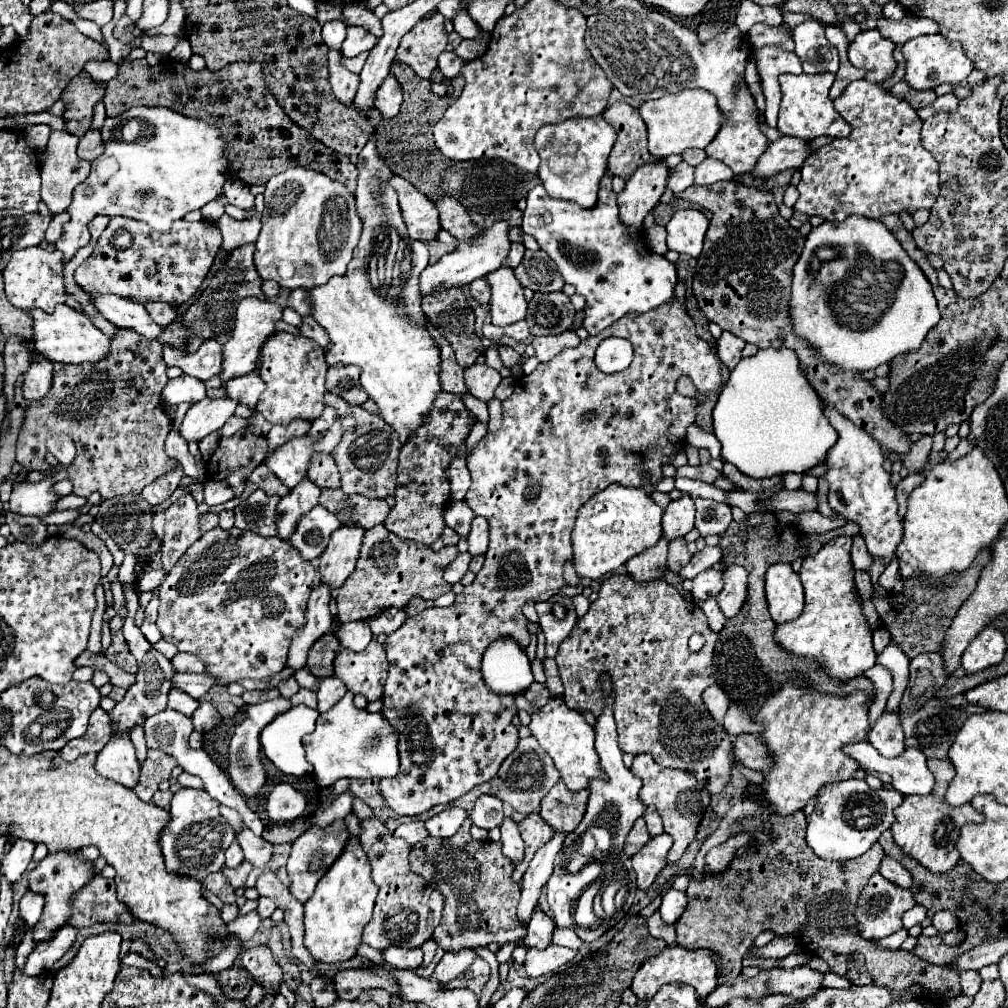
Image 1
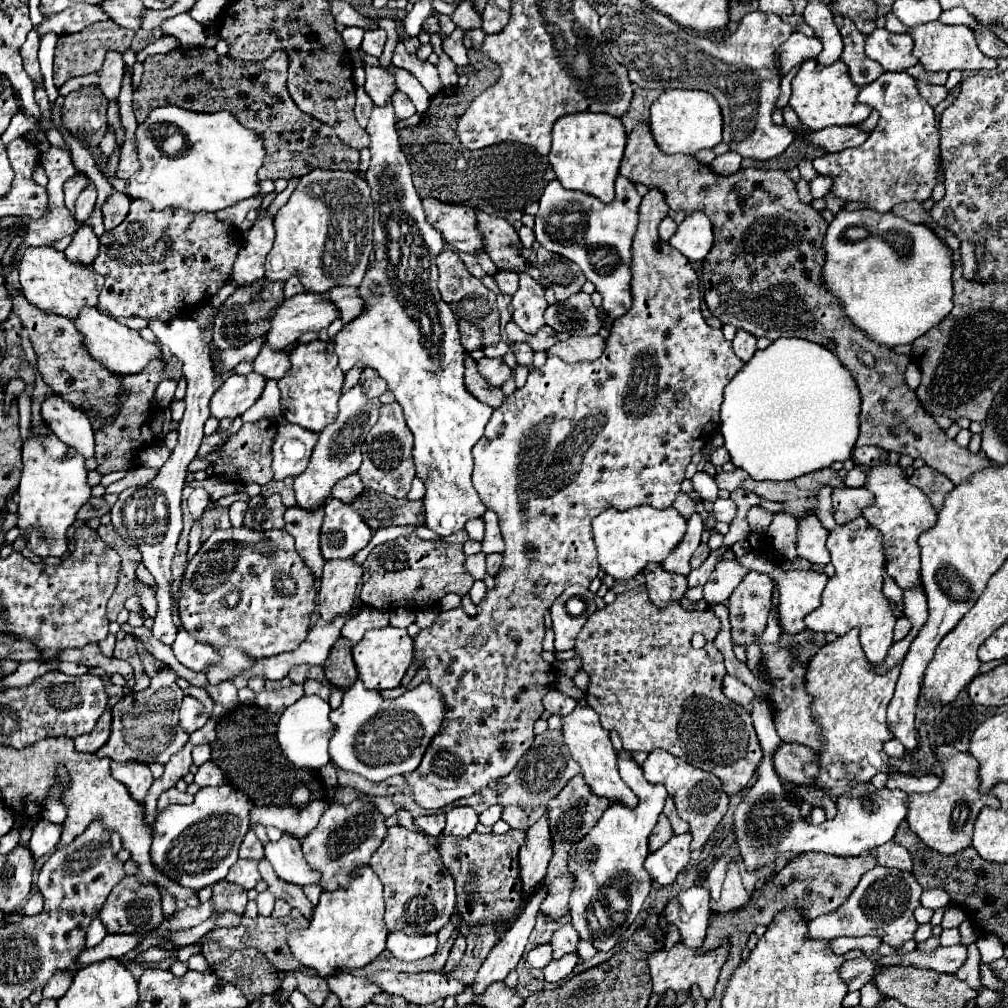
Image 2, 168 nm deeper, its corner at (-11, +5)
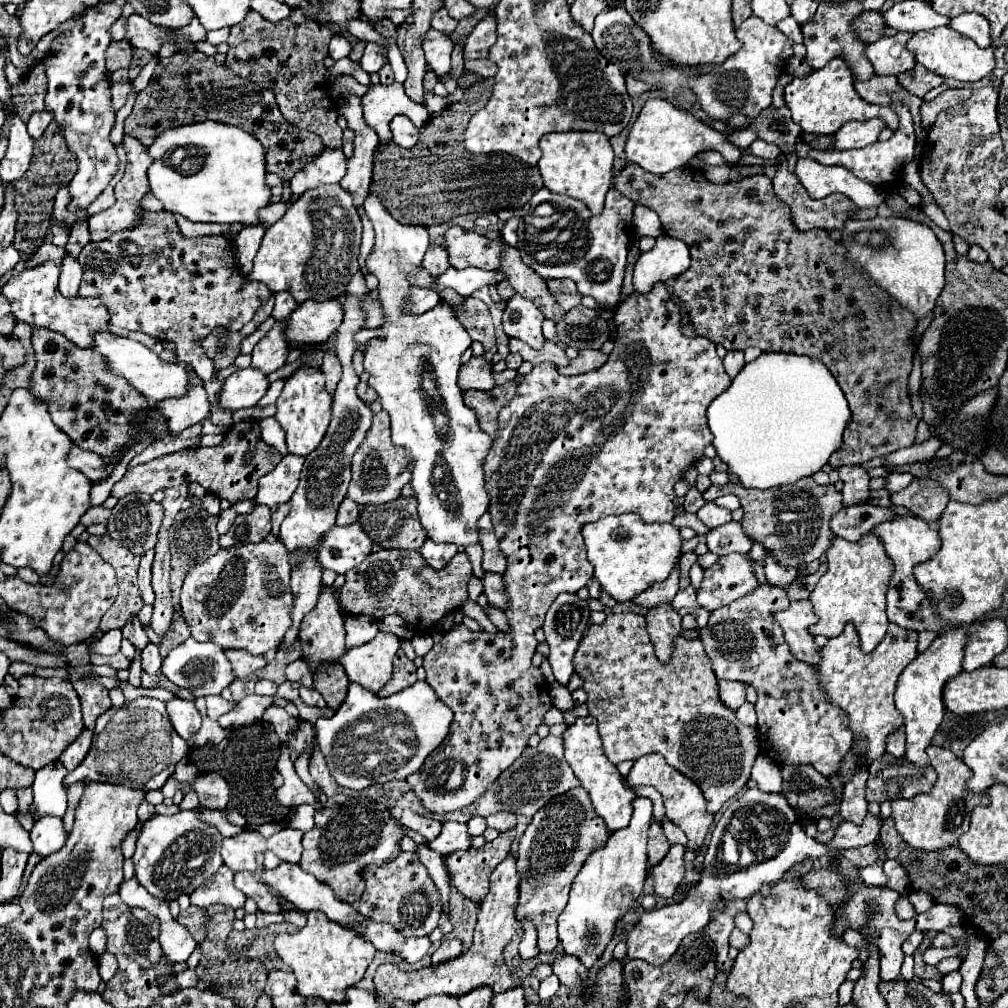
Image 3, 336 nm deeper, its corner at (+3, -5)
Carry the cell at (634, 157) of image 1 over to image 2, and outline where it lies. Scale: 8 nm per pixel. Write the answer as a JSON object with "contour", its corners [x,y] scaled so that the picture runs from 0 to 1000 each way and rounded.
{"contour":[[[635,119],[623,135],[619,157],[615,163],[615,173],[625,181],[635,181],[641,185],[653,185],[659,188],[661,202],[667,208],[688,210],[696,208],[704,214],[708,224],[708,246],[698,256],[696,276],[698,276],[698,298],[704,310],[716,319],[726,321],[728,325],[736,325],[746,333],[760,333],[762,337],[770,337],[776,333],[790,333],[804,339],[810,339],[831,353],[837,365],[845,371],[851,387],[853,387],[853,433],[849,442],[867,440],[877,446],[887,446],[893,450],[901,450],[905,454],[915,454],[923,464],[938,470],[946,480],[962,474],[966,466],[974,466],[982,460],[978,452],[964,450],[960,444],[952,444],[946,437],[938,435],[937,427],[927,419],[925,413],[915,409],[907,387],[903,387],[897,379],[897,367],[903,359],[901,353],[891,353],[885,347],[871,345],[871,341],[863,341],[855,329],[845,325],[843,317],[835,313],[835,306],[831,306],[831,298],[821,294],[813,280],[813,266],[817,258],[815,238],[821,222],[802,202],[796,202],[790,194],[788,181],[780,175],[778,169],[732,169],[726,175],[710,175],[700,163],[690,161],[683,153],[659,153],[655,151],[645,125],[641,119]]]}

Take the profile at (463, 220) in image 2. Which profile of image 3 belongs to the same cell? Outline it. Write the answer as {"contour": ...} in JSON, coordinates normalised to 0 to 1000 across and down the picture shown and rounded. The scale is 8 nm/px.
{"contour":[[[448,224],[442,230],[442,246],[446,250],[446,262],[450,266],[476,266],[476,268],[496,268],[496,250],[500,246],[498,234],[484,238],[468,228]]]}

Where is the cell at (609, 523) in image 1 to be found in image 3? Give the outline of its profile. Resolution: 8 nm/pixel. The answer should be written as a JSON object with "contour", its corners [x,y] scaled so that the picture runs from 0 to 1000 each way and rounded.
{"contour":[[[633,510],[599,512],[589,520],[581,520],[579,536],[583,556],[589,562],[597,585],[613,597],[623,597],[651,577],[659,577],[677,550],[675,526],[667,520],[641,520]]]}

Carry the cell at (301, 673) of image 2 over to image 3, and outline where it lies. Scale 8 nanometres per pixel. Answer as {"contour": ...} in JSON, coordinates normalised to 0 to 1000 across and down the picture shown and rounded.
{"contour":[[[300,653],[290,657],[286,663],[284,663],[284,673],[288,677],[296,677],[300,681],[310,681],[310,663],[306,657],[302,657]]]}

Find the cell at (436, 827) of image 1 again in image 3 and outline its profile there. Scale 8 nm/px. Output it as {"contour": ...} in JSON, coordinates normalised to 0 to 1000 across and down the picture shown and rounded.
{"contour":[[[440,815],[438,825],[433,833],[427,835],[427,841],[438,849],[444,849],[452,843],[464,843],[468,837],[468,829],[464,827],[464,819],[456,815]]]}

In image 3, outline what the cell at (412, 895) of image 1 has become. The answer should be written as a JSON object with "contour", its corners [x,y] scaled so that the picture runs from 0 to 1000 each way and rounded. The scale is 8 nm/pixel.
{"contour":[[[399,845],[391,855],[363,863],[363,885],[355,895],[355,903],[373,915],[387,915],[399,927],[425,929],[435,919],[438,893],[423,859],[415,853],[415,847]]]}

